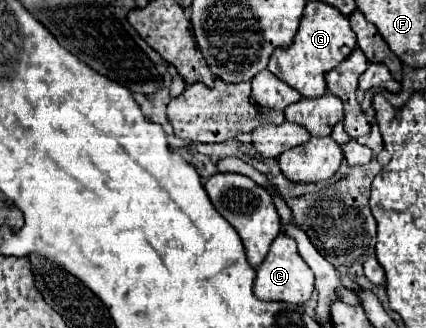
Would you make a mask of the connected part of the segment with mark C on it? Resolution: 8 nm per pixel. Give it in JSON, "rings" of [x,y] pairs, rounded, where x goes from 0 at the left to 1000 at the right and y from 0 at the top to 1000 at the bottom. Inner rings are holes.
{"rings":[[[657,713],[638,738],[624,793],[601,823],[596,896],[610,915],[629,915],[629,921],[662,915],[662,921],[681,921],[681,927],[714,927],[732,902],[732,884],[737,884],[737,835],[728,835],[728,817],[718,811],[718,799],[709,799],[709,787],[695,762],[695,738],[685,726],[671,726],[667,713]]]}

